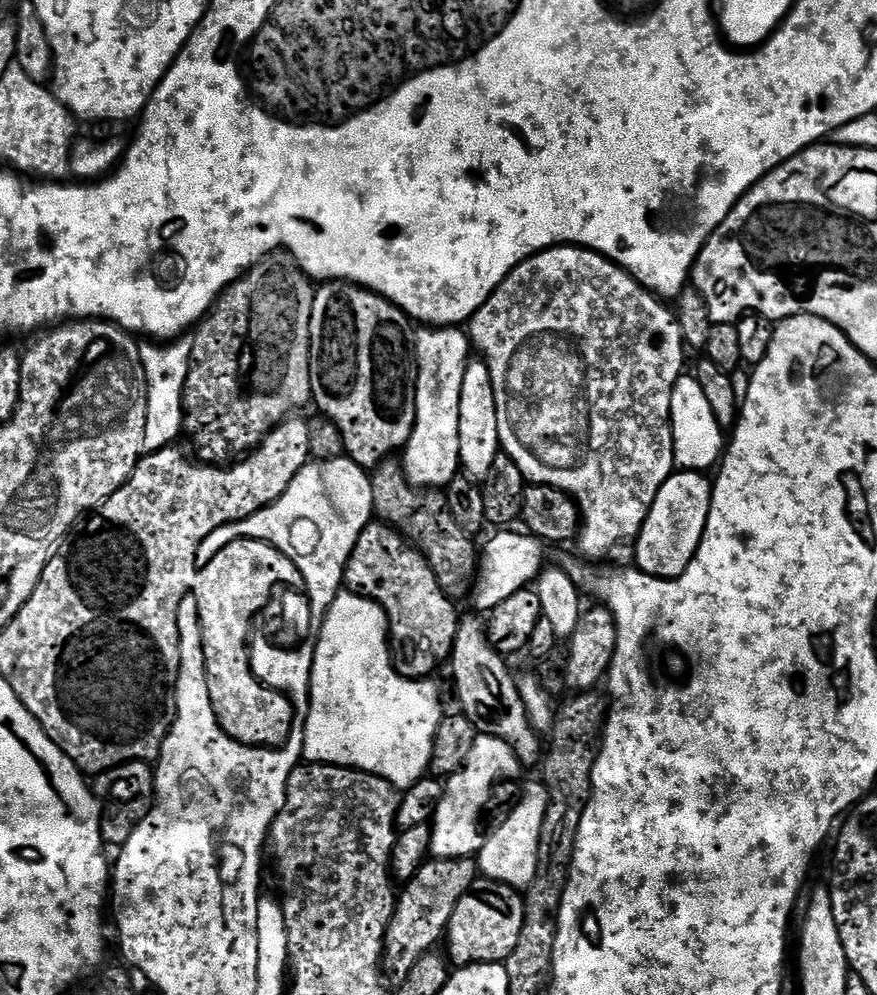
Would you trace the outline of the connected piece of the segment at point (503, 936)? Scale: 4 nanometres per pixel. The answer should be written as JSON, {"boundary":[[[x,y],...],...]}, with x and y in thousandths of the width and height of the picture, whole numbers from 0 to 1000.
{"boundary":[[[555,882],[544,883],[527,907],[518,911],[518,919],[511,928],[509,938],[509,960],[517,970],[532,971],[536,969],[569,969],[586,959],[586,951],[591,951],[591,942],[595,940],[597,926],[597,903],[590,893],[570,888]]]}

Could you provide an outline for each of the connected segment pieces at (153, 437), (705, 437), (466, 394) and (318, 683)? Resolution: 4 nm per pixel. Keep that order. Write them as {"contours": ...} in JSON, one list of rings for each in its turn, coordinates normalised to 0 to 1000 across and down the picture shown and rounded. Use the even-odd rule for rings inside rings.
{"contours":[[[[201,340],[195,344],[164,344],[160,346],[160,355],[169,385],[164,449],[169,454],[179,454],[200,447],[201,441],[210,434],[210,389],[219,363],[219,343]]],[[[777,376],[764,400],[764,416],[766,417],[766,455],[771,461],[770,469],[781,474],[806,475],[807,470],[815,471],[822,465],[828,453],[828,434],[822,430],[819,420],[814,420],[814,412],[810,412],[810,404],[805,404],[805,396],[800,396],[800,388],[792,377]]],[[[546,360],[535,361],[531,380],[527,380],[527,400],[522,408],[522,452],[528,477],[539,483],[551,484],[559,476],[563,460],[572,453],[568,440],[568,408],[563,404],[563,384],[559,384],[559,372]]],[[[392,593],[381,601],[381,605],[374,611],[373,617],[365,630],[365,640],[360,646],[358,657],[358,669],[353,681],[353,706],[351,707],[351,721],[349,722],[349,734],[347,735],[345,763],[353,768],[388,768],[392,772],[407,772],[409,776],[424,776],[437,784],[442,784],[454,794],[472,790],[478,784],[489,779],[493,771],[493,755],[495,754],[495,742],[502,732],[504,715],[502,716],[502,695],[497,692],[496,682],[464,683],[447,668],[447,653],[442,650],[442,622],[436,613],[424,603],[409,599],[403,595]]]]}

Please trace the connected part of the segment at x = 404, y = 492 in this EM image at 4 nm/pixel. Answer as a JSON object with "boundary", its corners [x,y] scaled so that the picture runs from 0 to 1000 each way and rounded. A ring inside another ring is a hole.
{"boundary":[[[452,460],[437,462],[431,469],[423,471],[422,477],[426,496],[425,516],[473,547],[486,565],[490,565],[490,573],[495,573],[495,581],[499,581],[499,589],[504,589],[509,598],[518,604],[528,604],[528,599],[544,590],[545,547],[543,551],[543,543],[529,536],[519,525],[507,495],[469,486],[460,465]]]}

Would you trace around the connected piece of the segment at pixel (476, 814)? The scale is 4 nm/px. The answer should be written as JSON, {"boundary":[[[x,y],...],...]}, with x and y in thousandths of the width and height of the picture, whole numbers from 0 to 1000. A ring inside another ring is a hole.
{"boundary":[[[544,739],[531,766],[521,776],[510,781],[504,802],[497,811],[497,819],[490,829],[493,833],[491,859],[499,864],[509,862],[542,861],[554,843],[554,836],[547,833],[547,823],[552,820],[552,811],[561,800],[566,788],[574,784],[588,784],[595,777],[593,763],[572,746],[572,742]]]}

